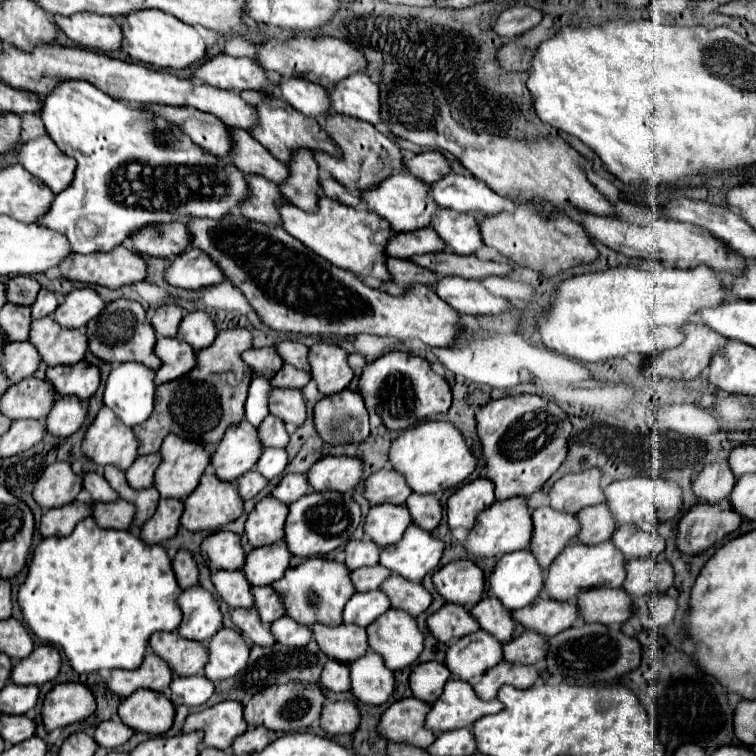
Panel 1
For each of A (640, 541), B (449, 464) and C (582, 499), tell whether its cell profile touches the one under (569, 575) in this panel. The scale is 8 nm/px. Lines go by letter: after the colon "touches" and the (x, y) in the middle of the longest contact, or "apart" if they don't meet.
A: touches (617, 549)
B: apart
C: apart

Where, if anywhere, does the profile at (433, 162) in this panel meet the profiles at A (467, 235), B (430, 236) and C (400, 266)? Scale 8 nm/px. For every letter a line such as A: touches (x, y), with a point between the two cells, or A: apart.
A: apart
B: apart
C: apart

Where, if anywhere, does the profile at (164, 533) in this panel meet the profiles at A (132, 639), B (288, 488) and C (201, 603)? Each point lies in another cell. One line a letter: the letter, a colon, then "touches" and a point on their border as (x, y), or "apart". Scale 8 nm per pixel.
A: touches (146, 542)
B: apart
C: apart

